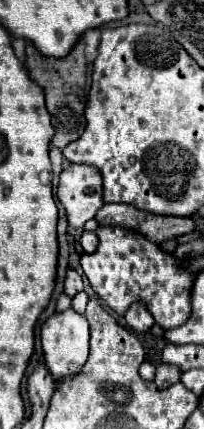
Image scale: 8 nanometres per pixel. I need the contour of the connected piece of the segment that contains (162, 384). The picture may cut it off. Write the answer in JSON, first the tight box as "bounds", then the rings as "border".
{"bounds":[155,365,181,389],"border":[[[157,365],[157,373],[155,373],[155,385],[159,387],[159,389],[167,389],[167,387],[171,387],[173,383],[177,383],[179,381],[179,377],[181,377],[181,371],[177,369],[177,367],[173,367],[173,365]]]}

